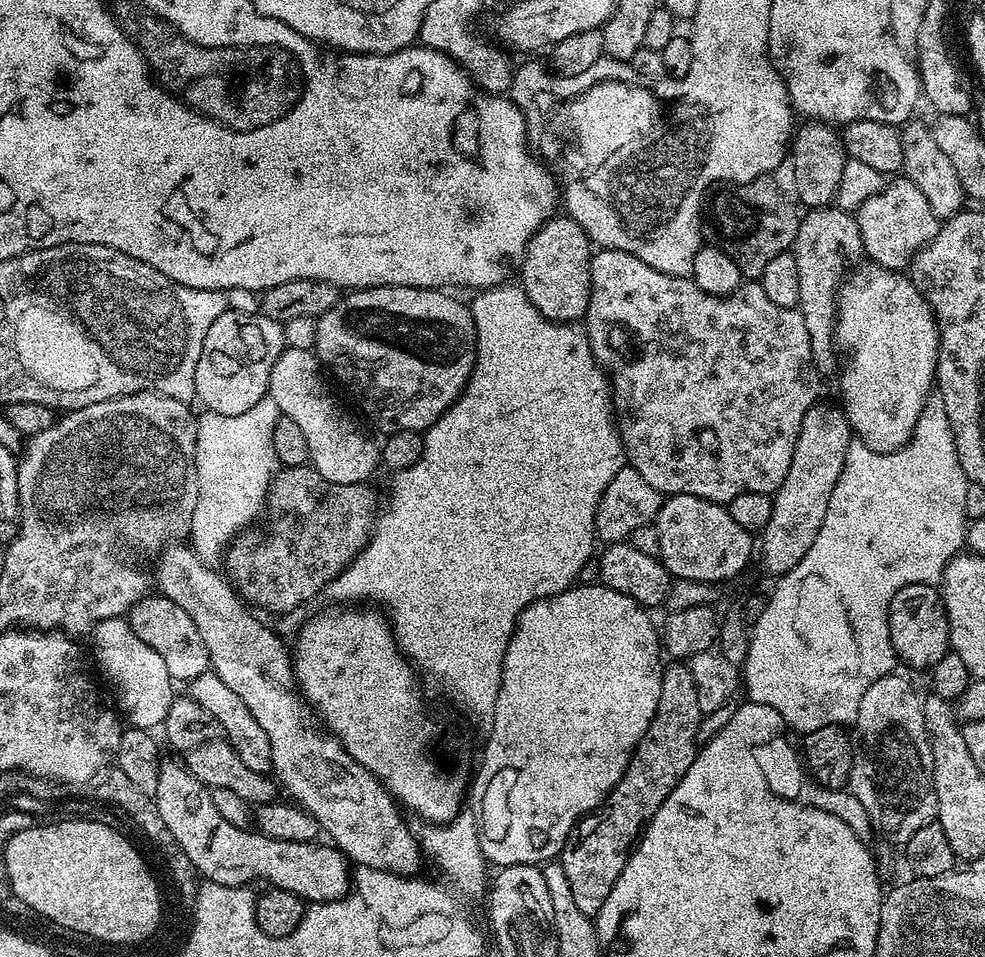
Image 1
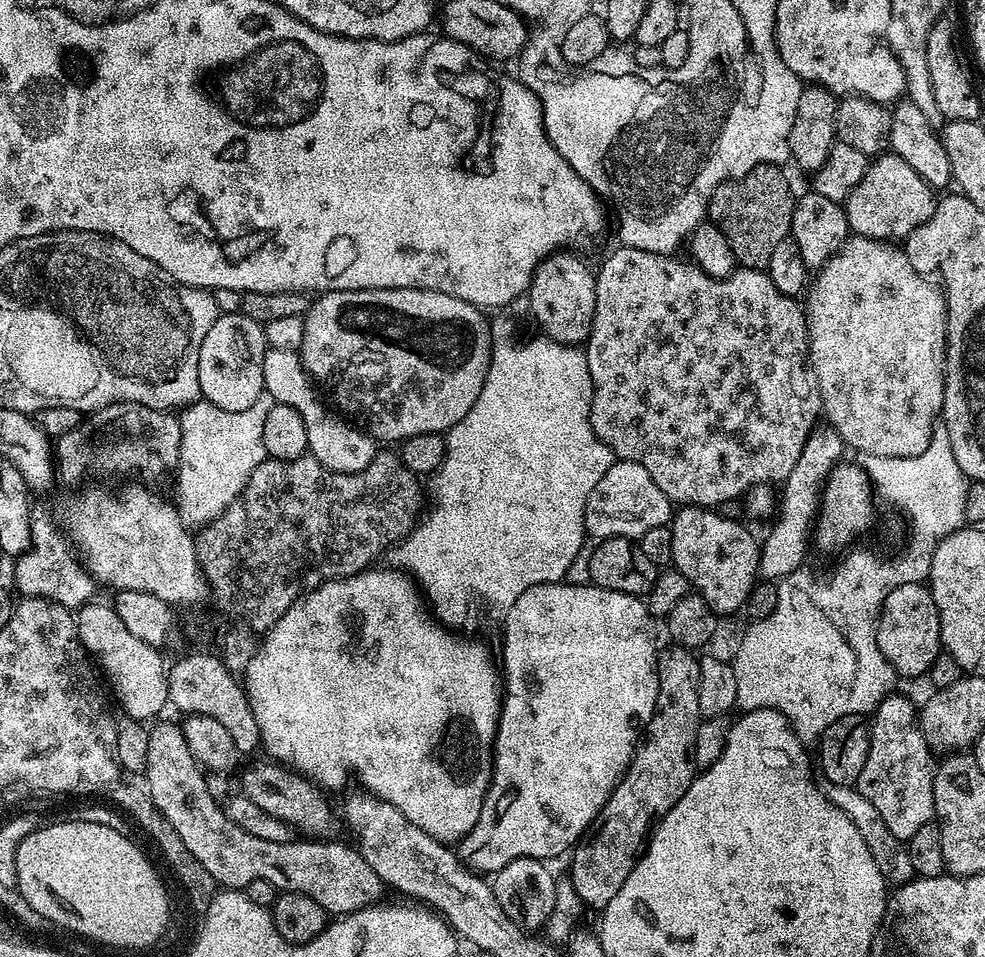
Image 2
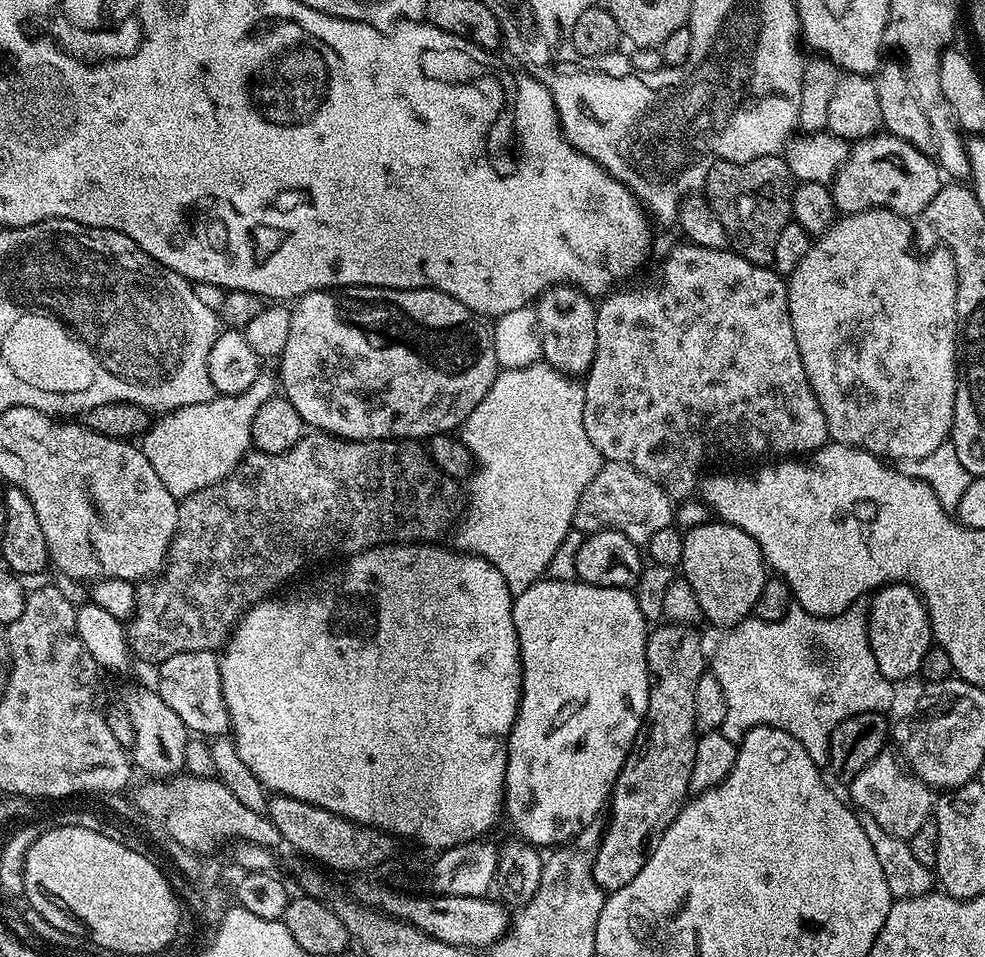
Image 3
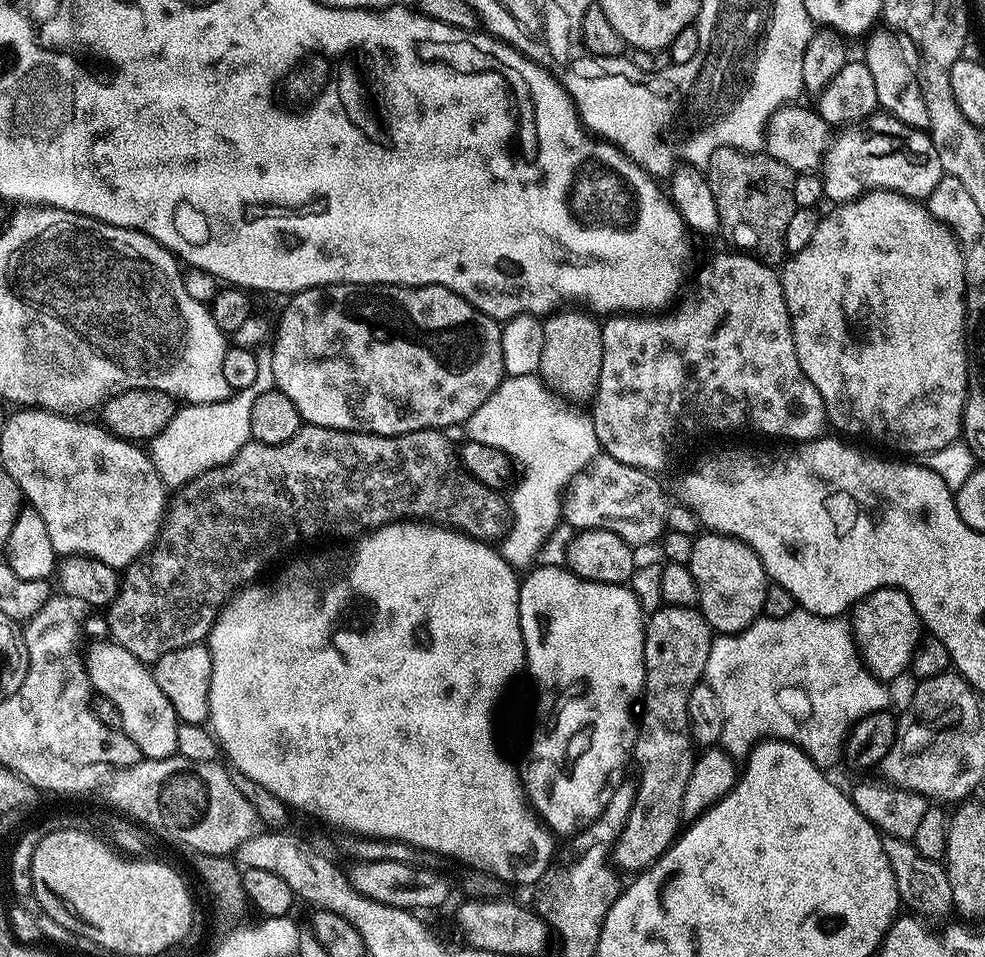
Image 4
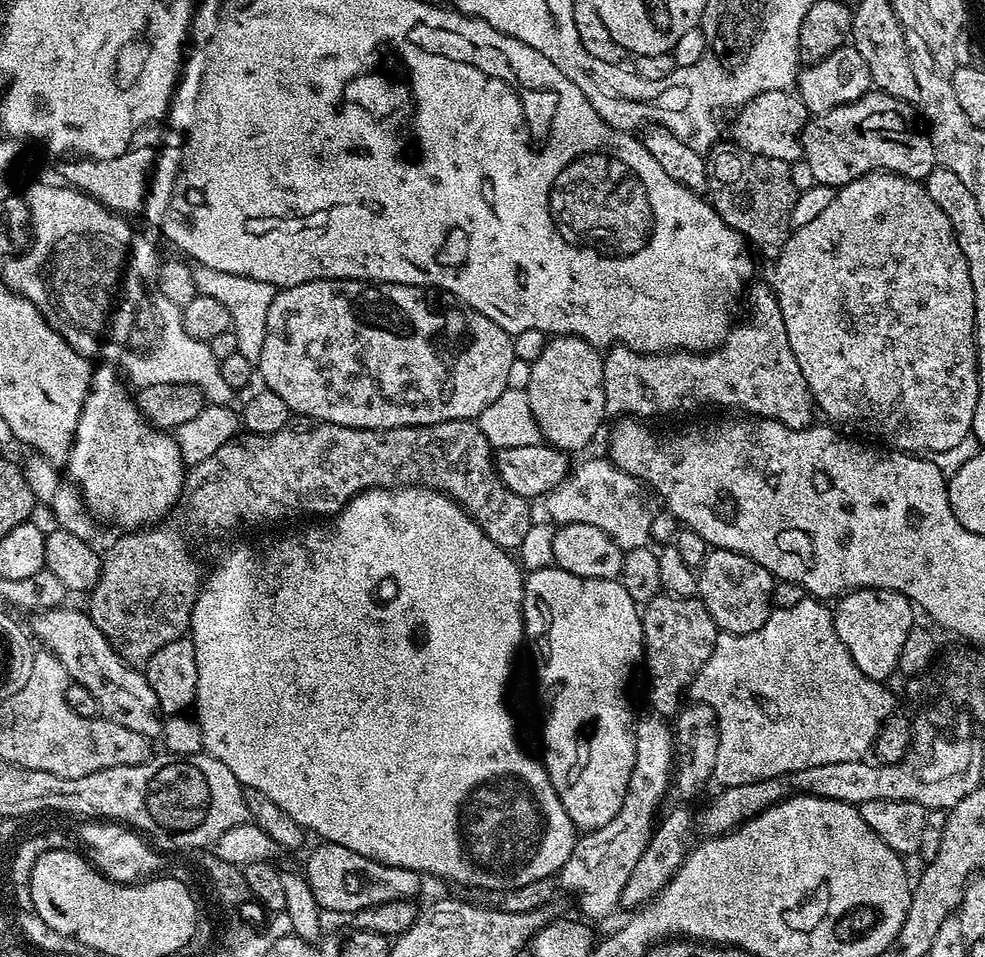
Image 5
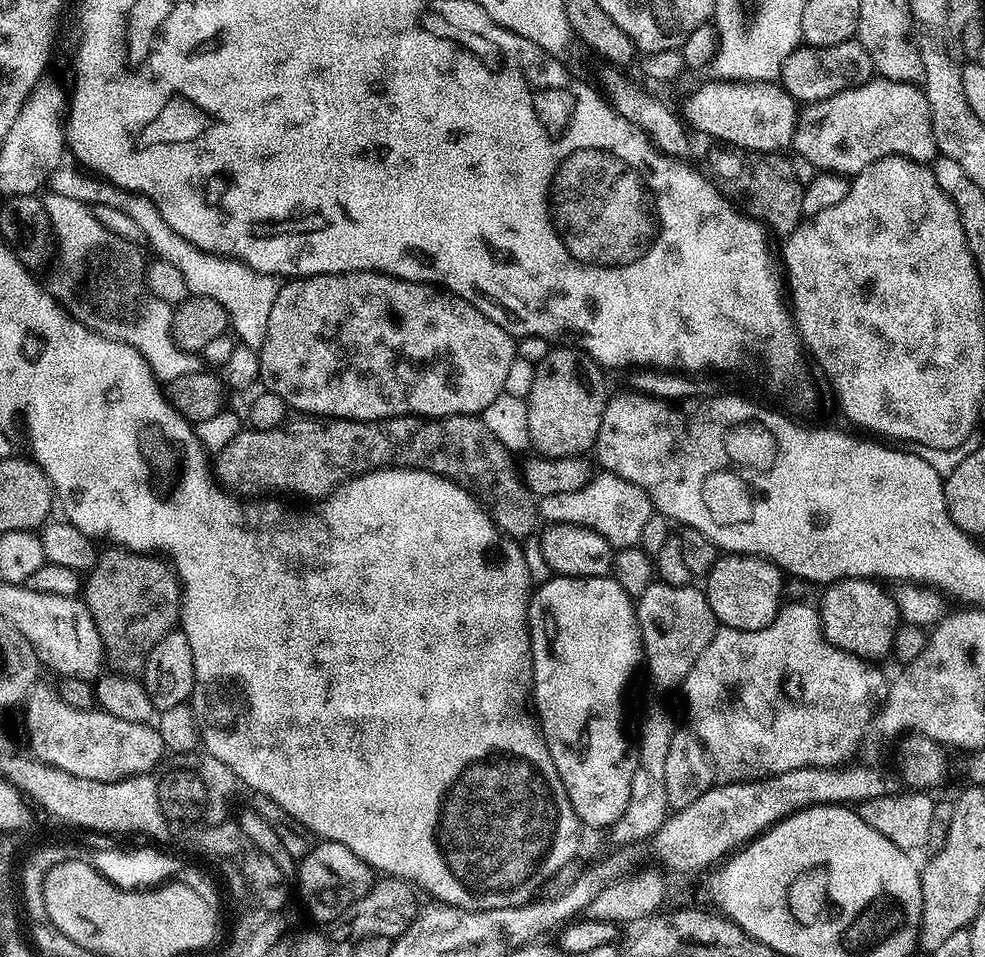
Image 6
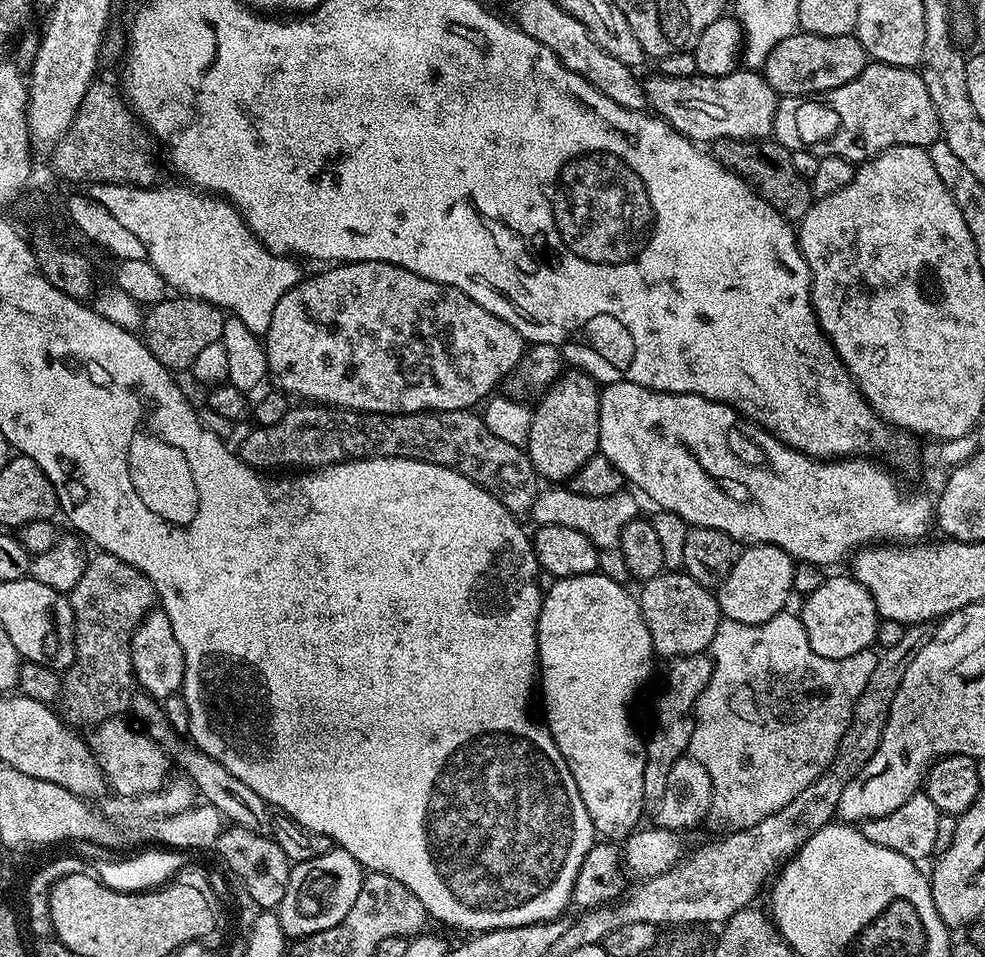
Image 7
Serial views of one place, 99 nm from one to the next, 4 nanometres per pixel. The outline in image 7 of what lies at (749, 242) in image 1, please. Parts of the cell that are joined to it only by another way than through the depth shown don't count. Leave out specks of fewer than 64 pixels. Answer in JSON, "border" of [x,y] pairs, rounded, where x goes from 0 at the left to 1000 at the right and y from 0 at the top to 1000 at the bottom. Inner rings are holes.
{"border":[[[729,144],[722,147],[721,158],[735,176],[747,180],[762,196],[790,224],[794,224],[802,232],[816,229],[818,219],[826,211],[823,191],[810,182],[804,168],[804,159],[795,155],[786,144],[775,146],[746,146],[745,144]]]}

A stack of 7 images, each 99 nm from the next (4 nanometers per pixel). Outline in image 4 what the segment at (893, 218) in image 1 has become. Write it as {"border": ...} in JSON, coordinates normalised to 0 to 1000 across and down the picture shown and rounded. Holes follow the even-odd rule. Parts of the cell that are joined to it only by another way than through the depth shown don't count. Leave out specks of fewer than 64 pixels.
{"border":[[[896,115],[886,117],[870,130],[854,133],[850,138],[853,139],[844,143],[837,158],[835,172],[837,205],[845,211],[868,209],[890,196],[937,210],[958,183],[956,169],[952,169],[952,157],[948,157],[948,148],[941,137],[903,121]]]}

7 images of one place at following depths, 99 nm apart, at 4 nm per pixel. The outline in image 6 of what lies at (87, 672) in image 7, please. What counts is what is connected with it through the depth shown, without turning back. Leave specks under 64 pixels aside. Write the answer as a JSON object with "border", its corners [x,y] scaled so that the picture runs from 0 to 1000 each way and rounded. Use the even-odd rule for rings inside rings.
{"border":[[[110,571],[98,580],[96,591],[83,610],[83,628],[103,665],[105,689],[119,698],[119,703],[138,708],[146,701],[146,693],[154,676],[183,651],[183,608],[178,597],[165,584],[154,579],[131,577],[128,573]]]}

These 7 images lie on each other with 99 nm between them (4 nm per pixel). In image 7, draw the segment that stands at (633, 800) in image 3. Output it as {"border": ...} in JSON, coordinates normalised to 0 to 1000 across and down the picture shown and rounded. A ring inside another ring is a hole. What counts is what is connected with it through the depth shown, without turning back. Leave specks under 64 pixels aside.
{"border":[[[675,596],[649,611],[648,626],[652,646],[656,650],[656,658],[660,658],[662,680],[670,685],[707,685],[710,681],[718,682],[725,671],[725,662],[729,662],[729,654],[733,641],[726,622],[715,614],[705,604],[701,604],[693,596]]]}

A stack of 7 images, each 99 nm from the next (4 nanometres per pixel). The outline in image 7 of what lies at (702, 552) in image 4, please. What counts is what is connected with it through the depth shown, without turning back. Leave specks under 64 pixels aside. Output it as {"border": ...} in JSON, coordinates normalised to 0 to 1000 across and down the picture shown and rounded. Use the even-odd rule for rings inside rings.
{"border":[[[785,568],[758,569],[758,572],[748,580],[741,600],[737,600],[737,604],[725,619],[734,647],[753,650],[754,652],[773,652],[782,646],[786,646],[792,639],[797,638],[797,636],[801,634],[800,622],[805,622],[806,619],[804,609],[806,608],[807,595],[808,589],[804,581],[798,579],[798,575],[794,575]]]}

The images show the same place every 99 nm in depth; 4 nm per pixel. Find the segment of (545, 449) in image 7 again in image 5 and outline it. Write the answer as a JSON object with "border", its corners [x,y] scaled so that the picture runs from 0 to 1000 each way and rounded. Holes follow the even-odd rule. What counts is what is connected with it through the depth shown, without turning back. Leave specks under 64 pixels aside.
{"border":[[[560,351],[557,359],[544,372],[540,386],[536,389],[536,419],[542,433],[542,441],[546,445],[549,457],[561,468],[571,472],[584,474],[589,472],[609,451],[609,442],[615,439],[613,425],[613,373],[610,365],[603,363],[586,351]]]}

